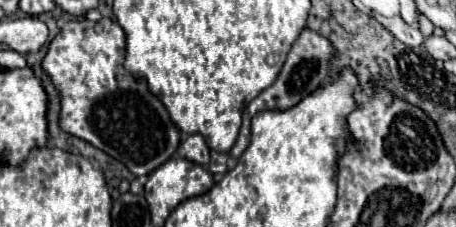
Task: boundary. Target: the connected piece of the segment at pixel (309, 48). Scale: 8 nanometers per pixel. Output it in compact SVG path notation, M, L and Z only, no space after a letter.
M305 29L299 39L295 41L295 45L291 47L289 55L287 55L287 61L281 69L281 73L277 75L277 81L267 87L265 91L261 91L261 95L257 95L249 105L247 109L243 111L243 125L241 125L241 131L239 131L239 137L235 141L235 145L231 147L229 151L229 157L231 159L239 159L241 153L247 149L249 145L249 139L251 139L251 133L249 133L249 121L255 113L259 111L267 111L267 109L289 109L293 105L297 105L307 93L315 91L321 83L325 83L331 75L331 67L329 67L329 59L333 55L333 47L329 43L329 39L321 37L319 33L311 31L311 29Z

